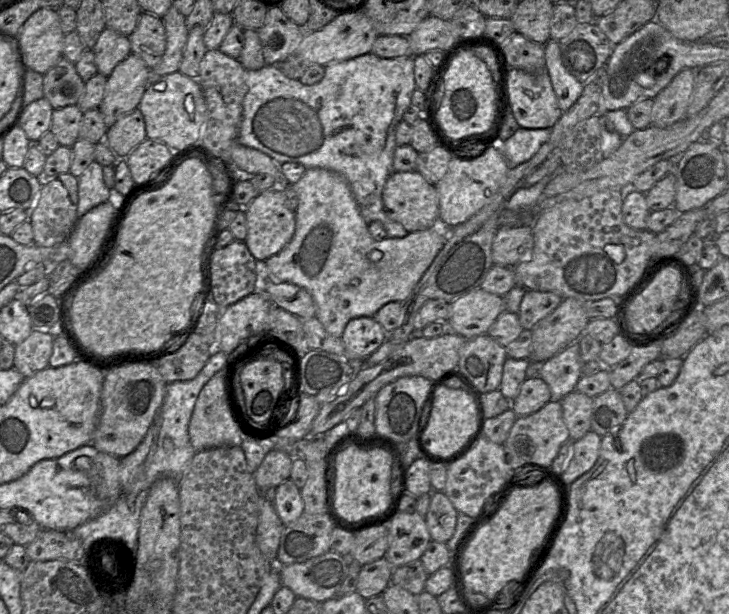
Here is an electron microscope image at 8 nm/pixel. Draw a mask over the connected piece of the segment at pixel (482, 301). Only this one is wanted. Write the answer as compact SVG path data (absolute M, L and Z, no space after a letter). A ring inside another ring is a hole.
M478 288L450 304L447 329L465 340L470 340L487 334L504 311L506 307L503 297Z

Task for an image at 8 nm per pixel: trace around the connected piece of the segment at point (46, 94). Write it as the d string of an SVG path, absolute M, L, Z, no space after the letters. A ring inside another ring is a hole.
M62 57L43 75L43 97L53 109L78 105L85 82L76 71L75 63Z

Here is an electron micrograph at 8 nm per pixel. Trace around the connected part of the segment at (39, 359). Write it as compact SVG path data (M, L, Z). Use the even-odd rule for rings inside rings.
M33 329L20 344L15 345L14 368L25 378L49 367L55 331Z

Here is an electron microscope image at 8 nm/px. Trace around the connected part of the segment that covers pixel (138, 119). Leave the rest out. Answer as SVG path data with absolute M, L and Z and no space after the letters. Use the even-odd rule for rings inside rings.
M135 109L108 126L104 142L118 159L125 159L146 137L142 113Z

